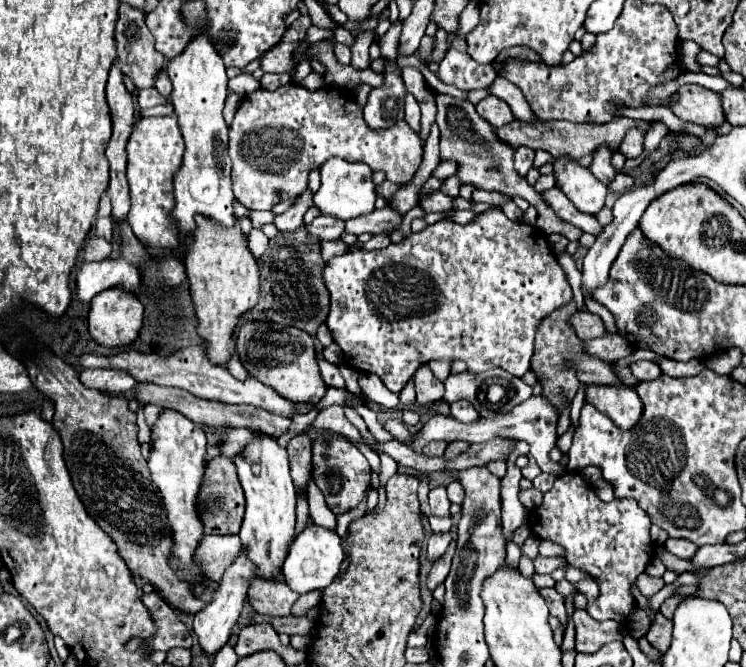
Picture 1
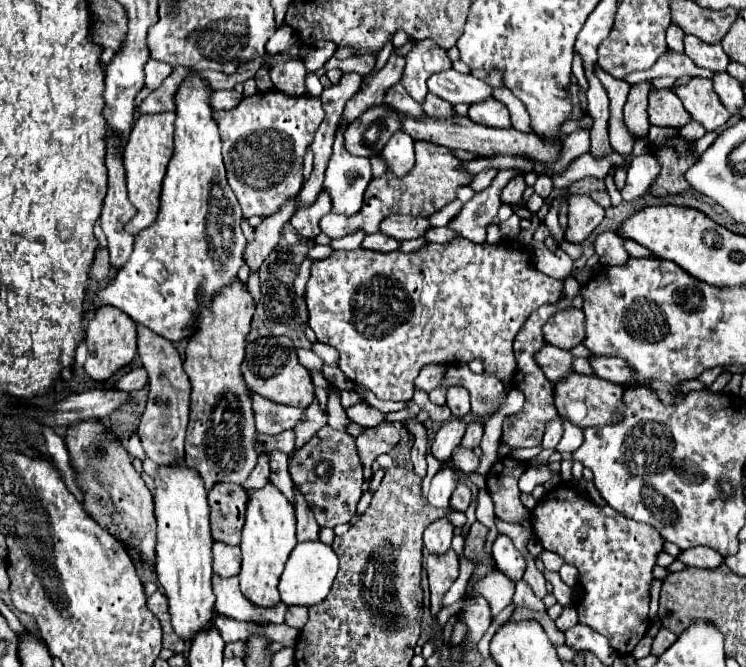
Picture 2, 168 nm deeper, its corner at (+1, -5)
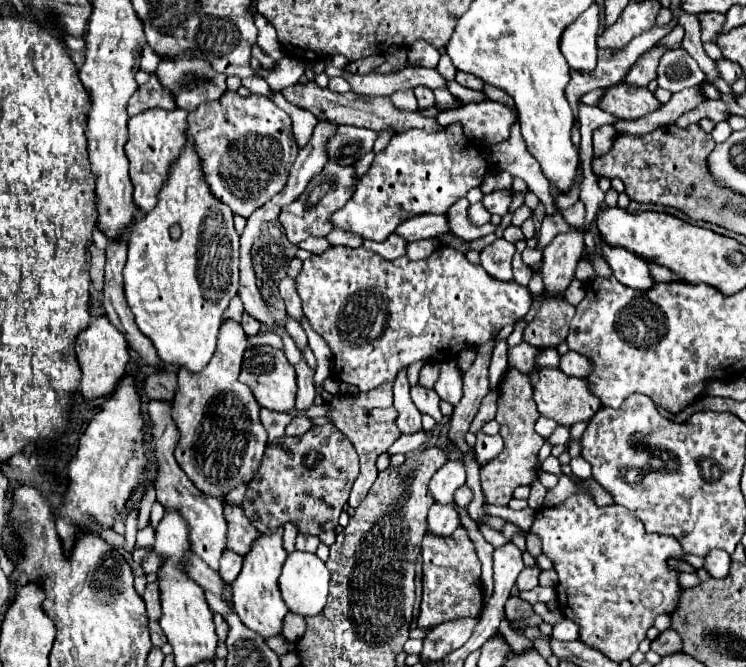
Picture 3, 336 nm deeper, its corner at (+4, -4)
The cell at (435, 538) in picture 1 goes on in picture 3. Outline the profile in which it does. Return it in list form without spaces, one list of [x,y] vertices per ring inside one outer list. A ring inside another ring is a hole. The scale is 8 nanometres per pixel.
[[[434,502],[428,512],[428,532],[434,536],[450,536],[460,524],[460,514],[456,504]]]

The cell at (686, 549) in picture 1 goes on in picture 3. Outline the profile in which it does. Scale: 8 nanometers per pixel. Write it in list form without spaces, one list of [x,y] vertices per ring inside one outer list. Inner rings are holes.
[[[712,550],[704,560],[706,560],[706,570],[710,572],[712,578],[726,578],[728,576],[730,554],[720,552],[720,550]]]

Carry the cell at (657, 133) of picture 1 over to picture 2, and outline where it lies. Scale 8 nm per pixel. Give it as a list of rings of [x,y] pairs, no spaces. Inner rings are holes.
[[[693,77],[687,85],[671,86],[669,90],[679,96],[691,117],[707,131],[715,131],[727,123],[729,113],[725,113],[717,93],[713,93],[713,79]]]

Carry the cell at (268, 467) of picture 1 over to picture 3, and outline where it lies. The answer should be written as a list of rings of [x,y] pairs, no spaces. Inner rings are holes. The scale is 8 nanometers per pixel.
[[[278,530],[274,536],[260,536],[252,544],[250,554],[244,558],[240,576],[232,584],[232,600],[234,600],[234,610],[238,612],[238,618],[242,620],[244,626],[260,634],[264,640],[282,634],[282,622],[284,622],[284,616],[288,614],[288,608],[278,588],[278,576],[280,576],[284,560],[286,560],[286,550],[282,548],[282,530]]]

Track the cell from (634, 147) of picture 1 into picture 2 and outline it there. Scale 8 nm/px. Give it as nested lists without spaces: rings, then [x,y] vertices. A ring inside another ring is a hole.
[[[637,83],[631,87],[625,103],[625,127],[635,139],[645,139],[649,133],[649,115],[647,115],[647,95],[651,85]]]

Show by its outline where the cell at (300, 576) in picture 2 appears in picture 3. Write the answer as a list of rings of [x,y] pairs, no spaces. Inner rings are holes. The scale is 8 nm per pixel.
[[[298,550],[288,554],[278,582],[290,612],[316,616],[326,606],[330,572],[316,554]]]

